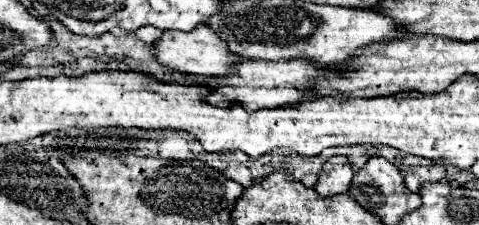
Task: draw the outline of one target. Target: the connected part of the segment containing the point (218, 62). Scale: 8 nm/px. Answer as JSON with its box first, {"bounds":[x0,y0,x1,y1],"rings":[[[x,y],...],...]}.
{"bounds":[155,24,239,76],"rings":[[[197,24],[189,32],[177,32],[177,30],[163,30],[161,38],[155,42],[155,60],[169,68],[171,72],[181,74],[199,74],[199,76],[217,76],[225,74],[233,62],[239,58],[235,54],[229,54],[225,46],[221,46],[221,40],[213,30],[209,30],[205,24]]]}

